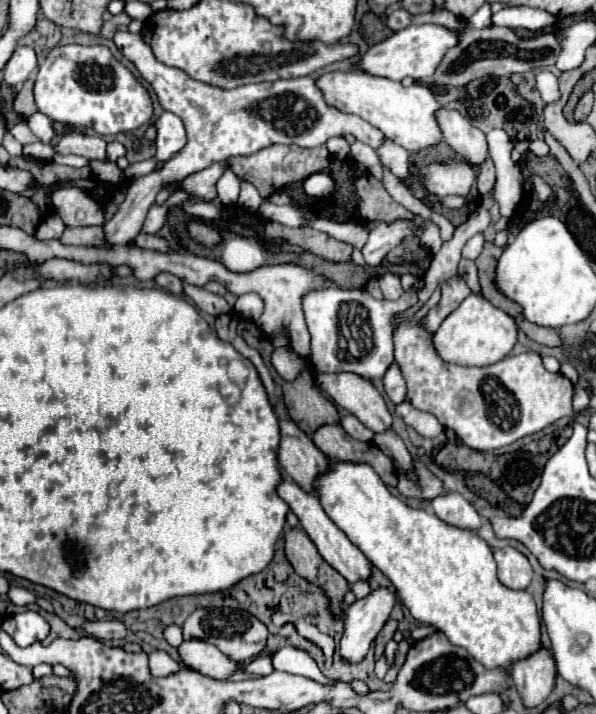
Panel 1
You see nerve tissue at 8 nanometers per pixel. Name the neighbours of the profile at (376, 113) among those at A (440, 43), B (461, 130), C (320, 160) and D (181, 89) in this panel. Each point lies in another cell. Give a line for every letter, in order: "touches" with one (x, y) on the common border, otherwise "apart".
A: touches (378, 75)
B: touches (437, 123)
C: apart
D: touches (346, 113)

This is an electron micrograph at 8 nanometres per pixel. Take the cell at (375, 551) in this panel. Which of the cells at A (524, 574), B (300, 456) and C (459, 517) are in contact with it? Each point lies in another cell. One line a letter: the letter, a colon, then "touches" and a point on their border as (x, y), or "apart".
A: touches (499, 579)
B: touches (320, 475)
C: touches (449, 523)

